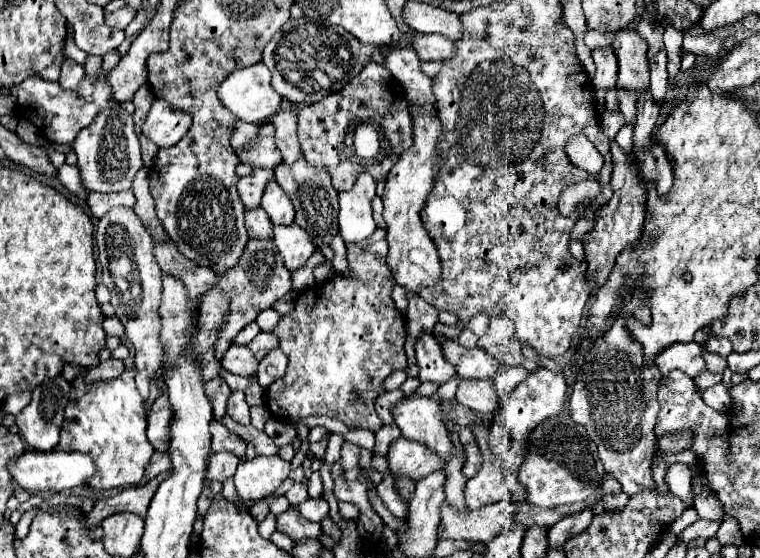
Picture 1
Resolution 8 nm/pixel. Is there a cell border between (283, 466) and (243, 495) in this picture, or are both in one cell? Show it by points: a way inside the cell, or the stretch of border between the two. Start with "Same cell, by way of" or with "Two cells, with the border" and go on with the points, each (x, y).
Same cell, by way of (262, 480)

